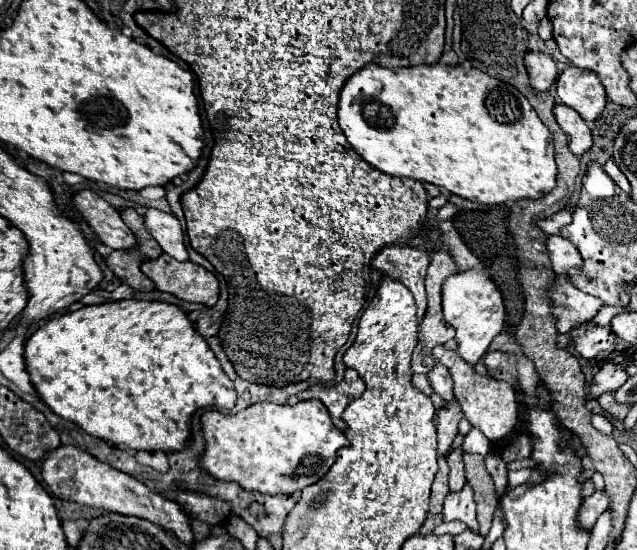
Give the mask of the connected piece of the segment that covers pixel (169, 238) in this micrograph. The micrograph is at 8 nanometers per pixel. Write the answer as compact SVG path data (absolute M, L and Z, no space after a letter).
M146 207L144 229L158 241L158 245L162 247L164 253L168 253L170 257L174 257L178 261L188 259L182 227L172 213L166 213L166 211L160 211L154 207Z

